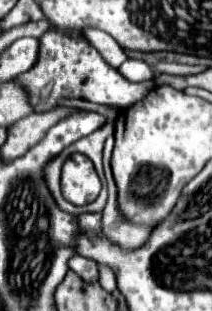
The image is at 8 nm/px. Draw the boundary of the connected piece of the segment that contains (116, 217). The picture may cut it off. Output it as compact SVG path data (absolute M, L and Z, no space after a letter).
M109 137L105 141L105 149L103 149L103 167L105 167L107 193L109 193L107 195L107 205L103 209L103 235L111 243L123 247L125 251L133 251L133 249L141 247L147 241L147 237L151 233L151 227L129 223L119 213L119 207L117 207L117 187L115 187L115 181L113 181L113 175L111 175L111 167L109 167L111 151L113 151L113 137Z

